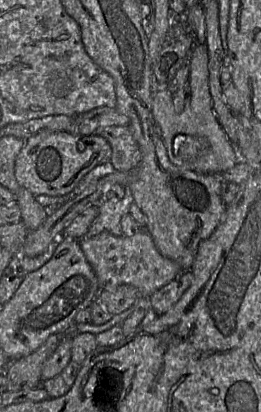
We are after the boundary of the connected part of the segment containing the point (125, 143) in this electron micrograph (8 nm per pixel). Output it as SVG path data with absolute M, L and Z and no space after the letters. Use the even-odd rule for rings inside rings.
M128 125L109 126L97 135L109 142L112 150L109 162L115 171L128 172L139 164L141 152Z

